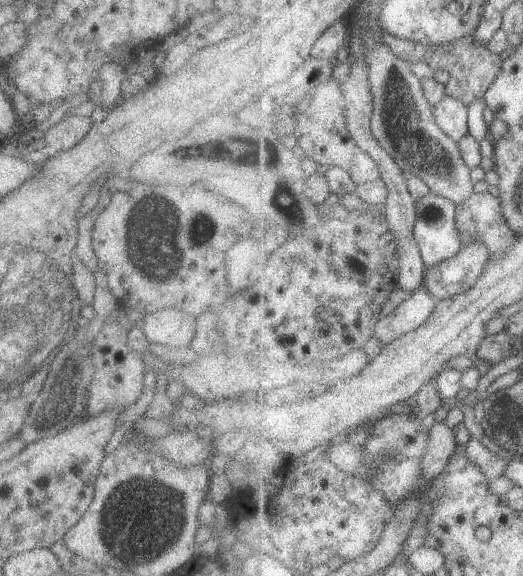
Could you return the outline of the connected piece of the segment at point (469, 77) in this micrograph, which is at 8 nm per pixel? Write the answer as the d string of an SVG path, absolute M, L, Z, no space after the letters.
M476 35L464 36L456 42L426 47L426 63L430 66L446 66L452 76L452 82L448 86L448 94L460 98L462 102L471 104L476 100L485 100L486 93L493 86L502 72L506 54L494 54L484 42L480 42Z

